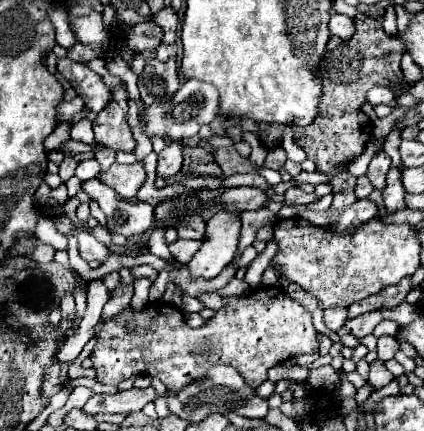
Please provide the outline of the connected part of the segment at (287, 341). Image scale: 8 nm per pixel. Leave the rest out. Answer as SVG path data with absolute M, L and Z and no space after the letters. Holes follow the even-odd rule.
M278 287L256 289L242 297L226 297L224 307L198 329L190 329L182 313L164 301L148 303L142 311L124 307L116 317L104 321L96 341L90 356L98 382L118 385L132 375L144 373L160 379L174 391L204 377L218 363L236 367L244 381L256 389L266 381L270 367L296 355L316 353L320 345L312 315ZM128 323L134 327L126 329Z

